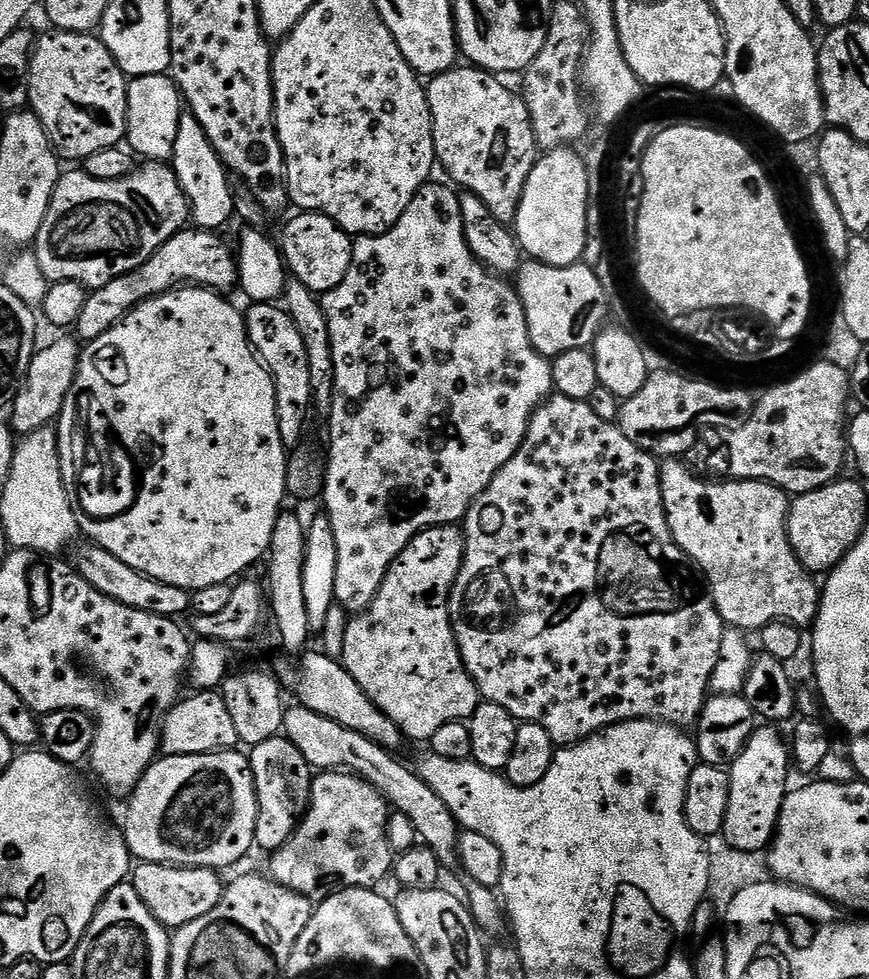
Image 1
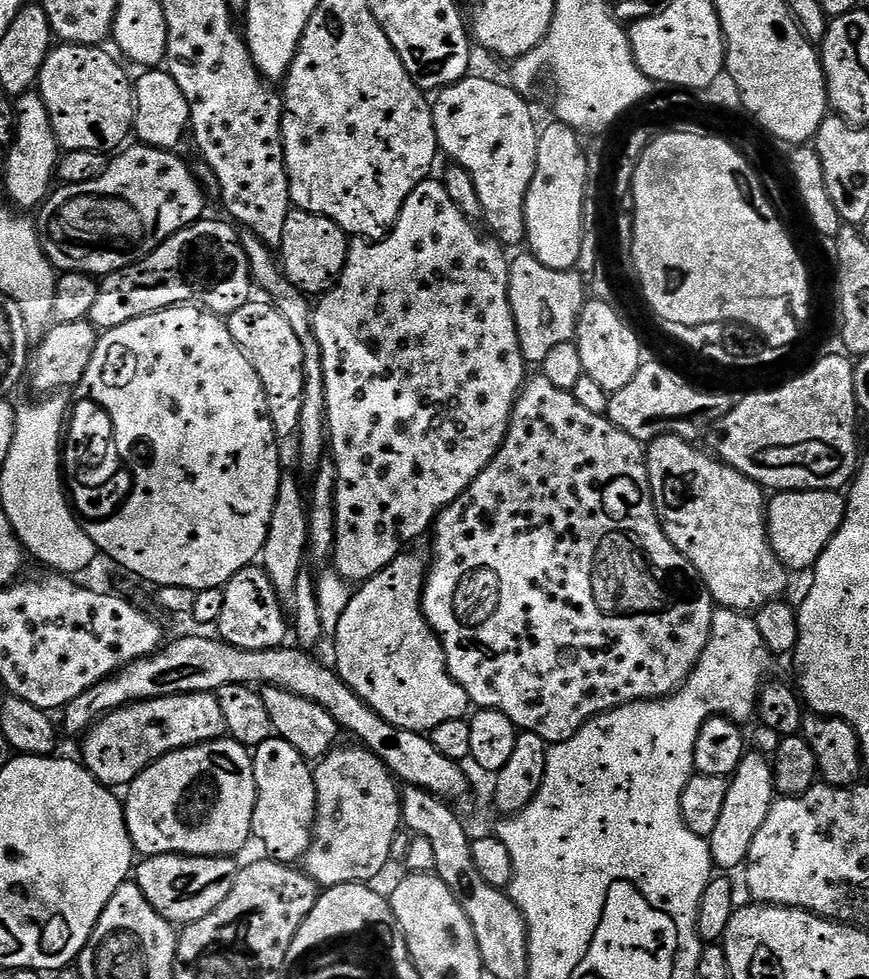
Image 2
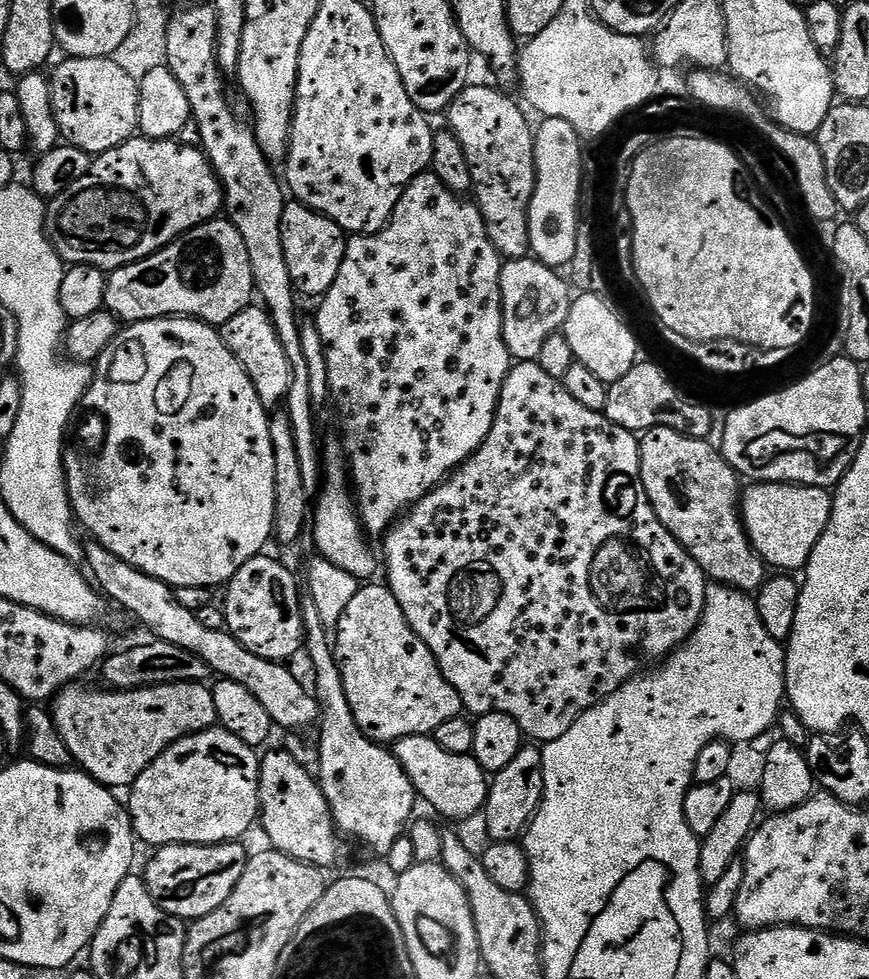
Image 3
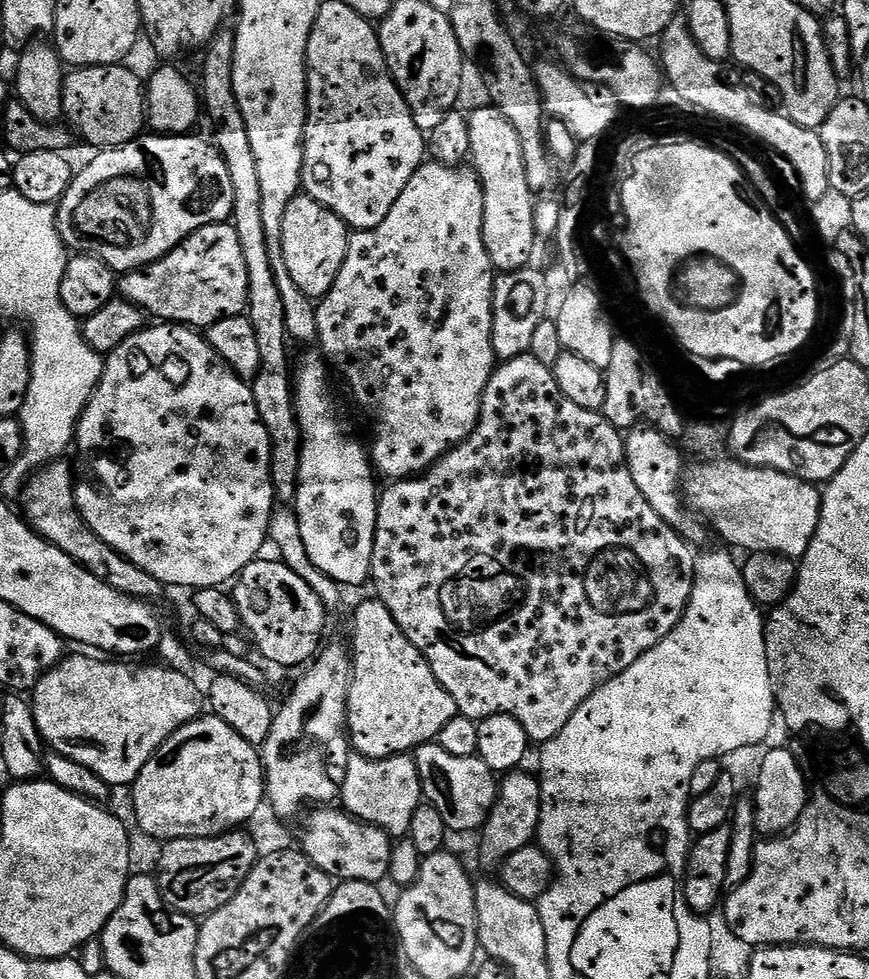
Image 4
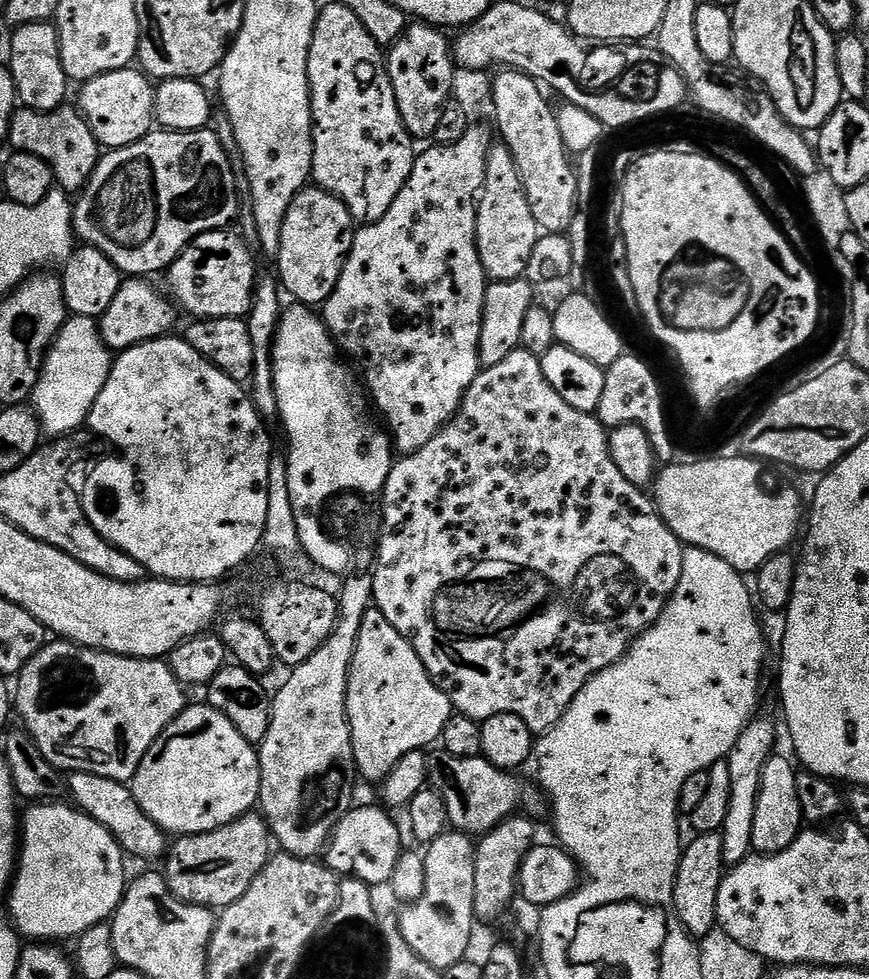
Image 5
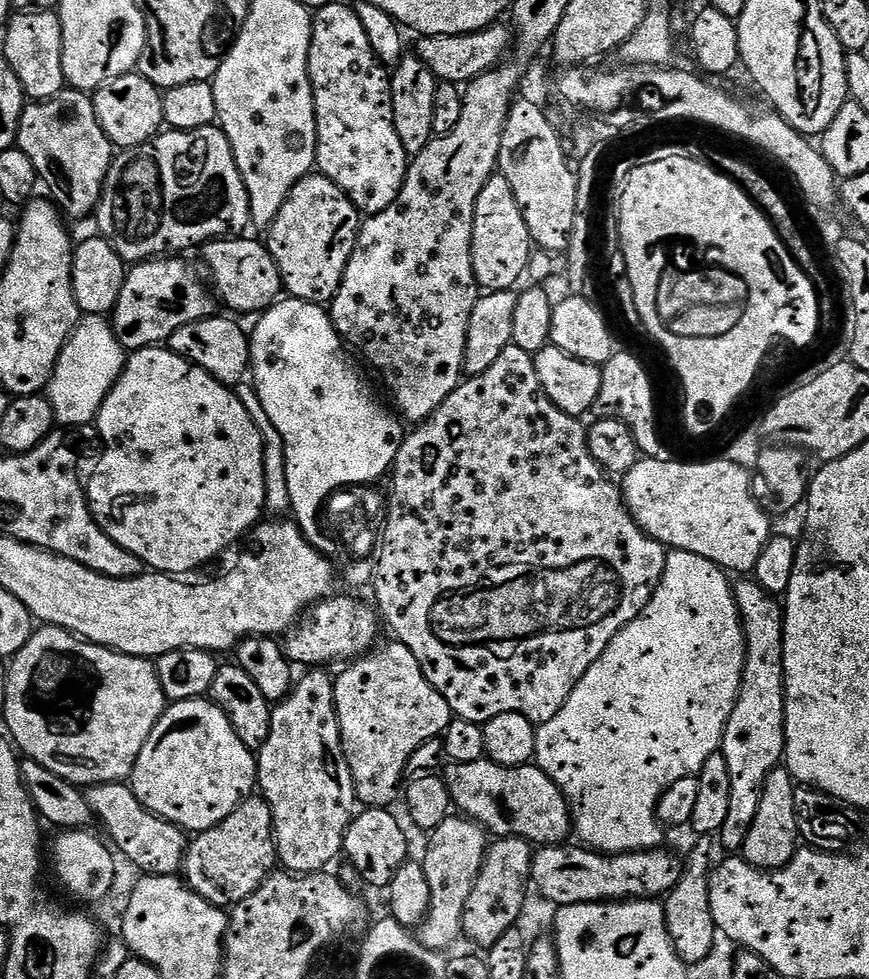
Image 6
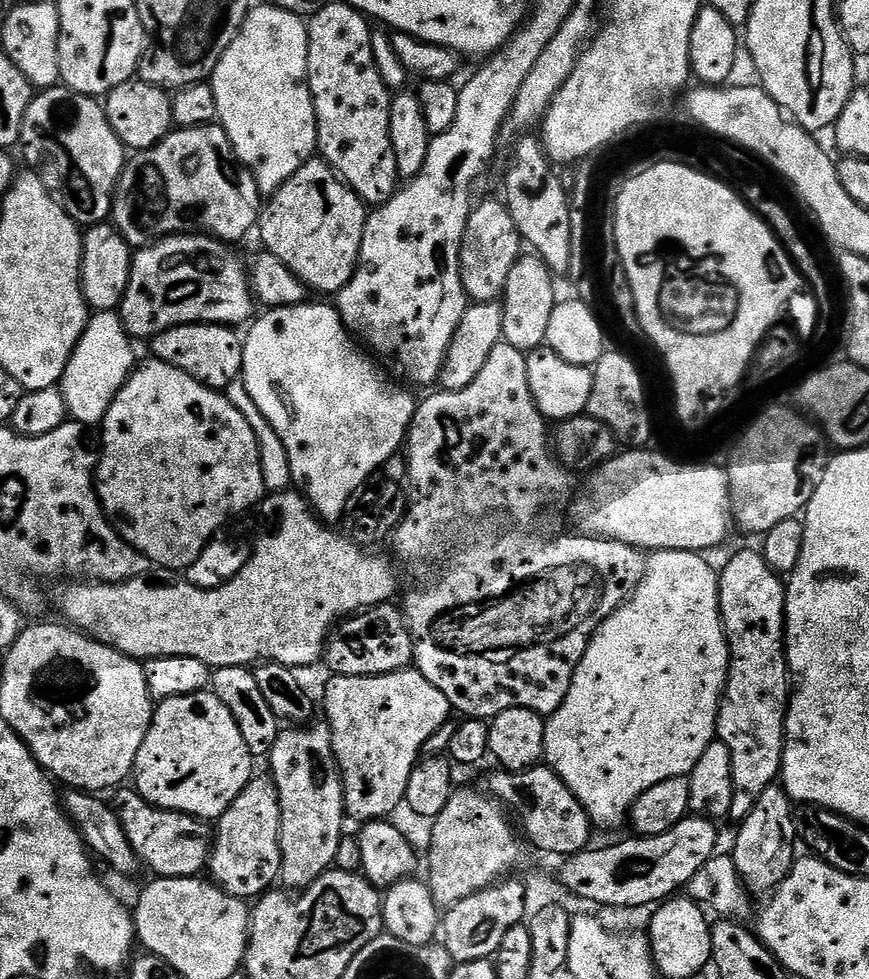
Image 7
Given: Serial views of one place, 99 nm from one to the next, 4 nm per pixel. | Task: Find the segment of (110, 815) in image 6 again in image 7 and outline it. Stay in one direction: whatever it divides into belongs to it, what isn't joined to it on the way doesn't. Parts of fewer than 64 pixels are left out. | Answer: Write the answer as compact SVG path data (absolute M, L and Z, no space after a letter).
M128 786L121 787L115 796L114 807L126 830L126 838L130 838L130 846L147 867L149 864L156 871L157 877L199 877L203 873L200 871L209 867L212 855L210 841L214 832L205 821L196 816L187 816L185 812L167 812L165 808L155 808Z

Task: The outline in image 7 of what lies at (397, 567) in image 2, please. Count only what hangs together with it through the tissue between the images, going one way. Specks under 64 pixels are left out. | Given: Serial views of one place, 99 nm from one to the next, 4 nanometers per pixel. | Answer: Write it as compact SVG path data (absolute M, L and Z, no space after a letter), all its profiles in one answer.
M415 667L403 672L391 672L381 676L337 676L331 677L324 692L324 712L328 728L332 732L332 745L344 783L344 806L349 817L359 822L371 822L391 817L396 807L404 804L406 786L410 774L421 759L426 742L434 730L449 723L454 709L452 703Z

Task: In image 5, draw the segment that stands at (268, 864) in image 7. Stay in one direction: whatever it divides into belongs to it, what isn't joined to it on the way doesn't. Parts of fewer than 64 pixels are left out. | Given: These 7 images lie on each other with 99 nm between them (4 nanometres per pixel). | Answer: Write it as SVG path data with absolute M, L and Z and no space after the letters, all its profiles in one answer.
M263 815L240 816L218 830L179 837L167 853L168 869L163 869L162 875L168 881L172 895L179 900L223 910L238 902L238 898L250 890L250 882L254 882L257 874L264 869L273 848L268 821Z

